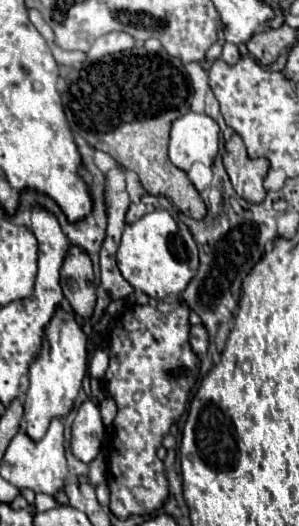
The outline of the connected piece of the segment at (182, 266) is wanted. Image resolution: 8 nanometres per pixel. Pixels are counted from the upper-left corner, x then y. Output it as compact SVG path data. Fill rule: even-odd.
M150 194L142 198L142 204L132 204L126 214L126 228L116 256L122 276L134 286L134 290L156 300L184 292L198 270L194 238L180 234L180 228L168 208L170 204L166 198Z

